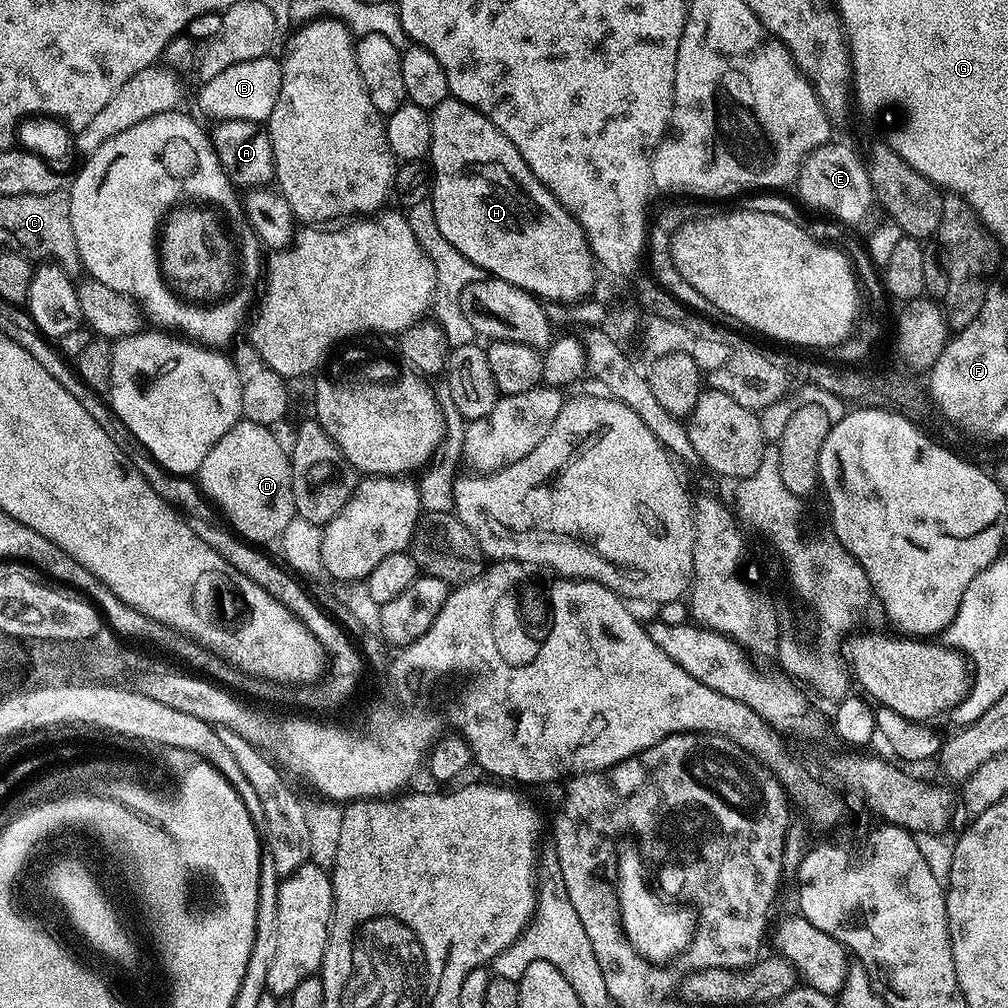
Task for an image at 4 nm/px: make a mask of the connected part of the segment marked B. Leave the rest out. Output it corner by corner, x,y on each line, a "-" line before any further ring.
269,54
262,58
254,58
250,62
238,62
234,66
226,66
226,70
222,70
222,74
214,74
214,78
203,81
199,86
200,88
200,108
208,116
213,116
213,121
219,122
221,120
249,120
255,124
266,122
270,118
270,114
274,110
274,102
278,102
278,90
282,90
282,70
280,69
281,61
275,60
275,55

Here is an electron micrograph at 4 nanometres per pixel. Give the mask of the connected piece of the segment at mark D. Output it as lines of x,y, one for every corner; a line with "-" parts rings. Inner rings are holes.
242,418
214,444
196,473
200,490
224,512
229,527
256,546
279,541
296,516
291,457
273,432
265,424

